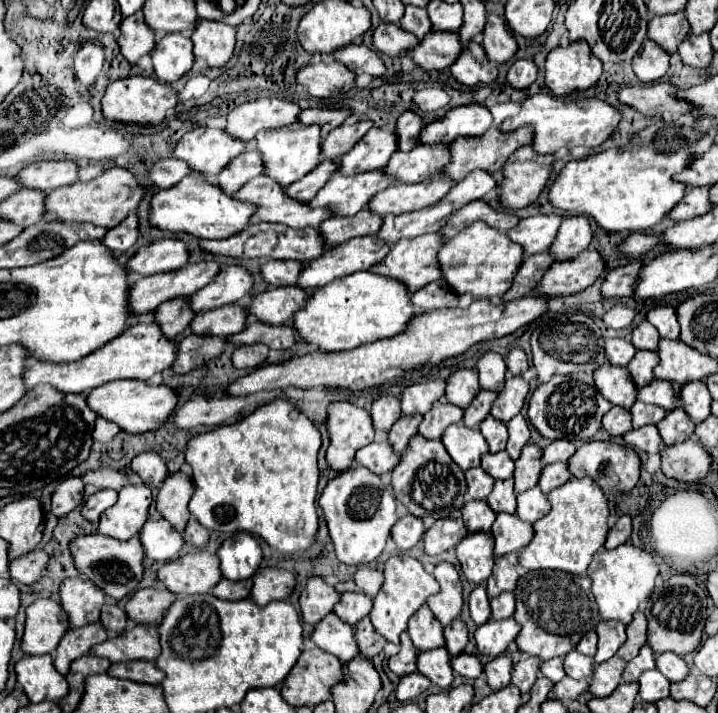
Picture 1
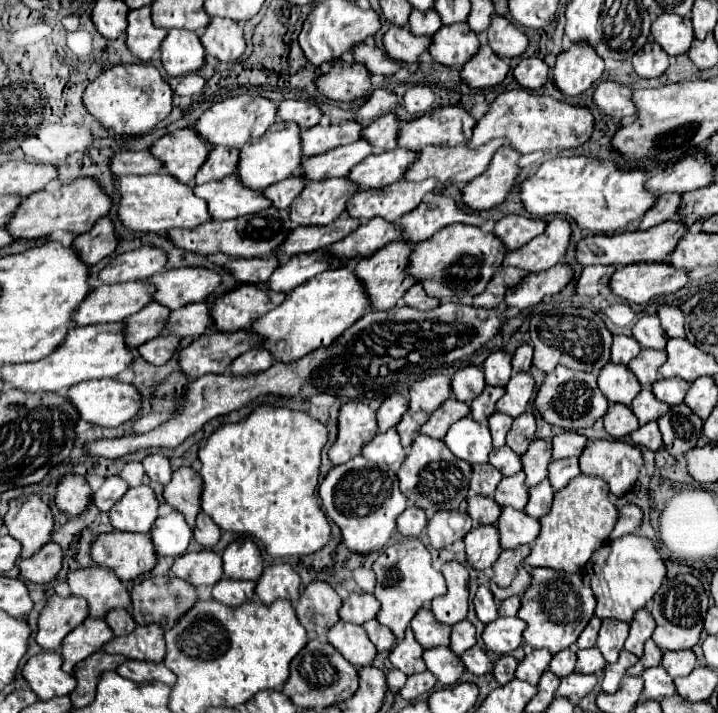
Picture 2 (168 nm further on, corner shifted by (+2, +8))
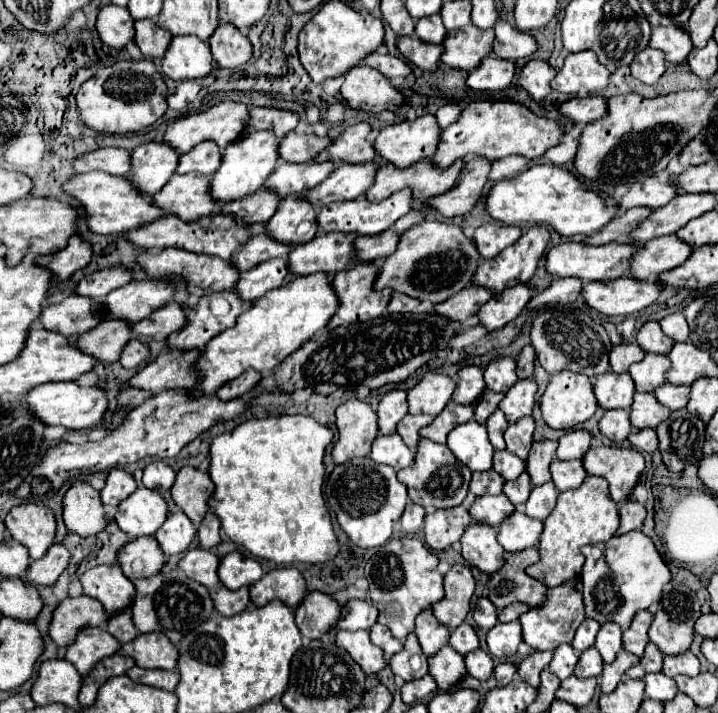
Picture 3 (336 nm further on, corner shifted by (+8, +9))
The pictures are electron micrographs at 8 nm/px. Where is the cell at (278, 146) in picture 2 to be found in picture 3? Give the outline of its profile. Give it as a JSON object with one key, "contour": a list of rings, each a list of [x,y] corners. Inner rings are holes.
{"contour":[[[247,129],[237,141],[233,141],[233,145],[229,145],[223,151],[221,167],[217,169],[217,173],[213,175],[213,179],[209,183],[209,193],[211,193],[213,201],[229,203],[229,201],[247,197],[253,191],[261,189],[263,181],[273,173],[277,159],[279,159],[277,137],[273,135],[273,131],[253,131],[253,129]]]}

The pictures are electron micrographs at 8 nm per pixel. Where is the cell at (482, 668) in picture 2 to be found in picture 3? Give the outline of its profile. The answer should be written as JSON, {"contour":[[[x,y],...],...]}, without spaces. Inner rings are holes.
{"contour":[[[475,649],[467,653],[465,665],[467,665],[467,673],[479,681],[487,681],[493,675],[493,667],[495,667],[493,659],[483,649]]]}

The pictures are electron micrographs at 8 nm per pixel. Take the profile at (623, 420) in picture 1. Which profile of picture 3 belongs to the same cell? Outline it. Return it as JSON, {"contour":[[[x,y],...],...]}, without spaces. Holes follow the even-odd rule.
{"contour":[[[625,409],[605,411],[603,419],[599,421],[599,429],[609,441],[625,441],[633,433],[633,425]]]}

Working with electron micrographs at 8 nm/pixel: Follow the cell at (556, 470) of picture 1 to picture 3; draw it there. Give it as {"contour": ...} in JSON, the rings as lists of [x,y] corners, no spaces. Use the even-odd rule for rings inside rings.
{"contour":[[[555,459],[553,465],[551,465],[551,475],[553,475],[555,487],[559,491],[577,489],[583,483],[583,479],[587,477],[585,467],[583,467],[583,461],[579,461],[579,459],[575,459],[575,461]]]}

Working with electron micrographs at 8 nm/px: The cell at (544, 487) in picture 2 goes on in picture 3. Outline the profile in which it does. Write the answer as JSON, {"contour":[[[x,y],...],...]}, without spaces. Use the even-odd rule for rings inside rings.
{"contour":[[[549,481],[549,483],[539,485],[531,491],[531,495],[525,503],[525,513],[533,519],[545,521],[549,517],[549,513],[553,511],[555,501],[557,501],[557,489],[555,489],[553,481]]]}

